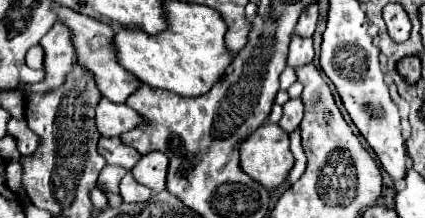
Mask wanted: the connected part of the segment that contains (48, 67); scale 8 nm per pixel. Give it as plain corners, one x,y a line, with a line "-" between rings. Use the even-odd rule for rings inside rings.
55,23
51,31
41,39
39,43
45,53
45,79
35,85
25,85
19,89
21,101
25,103
25,97
29,93
47,93
57,89
65,83
65,77
73,71
73,45
71,45
71,33
65,25

